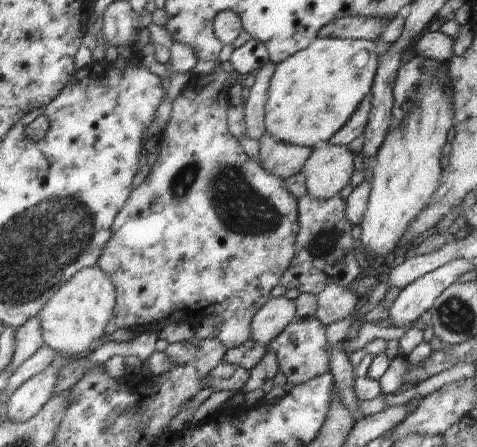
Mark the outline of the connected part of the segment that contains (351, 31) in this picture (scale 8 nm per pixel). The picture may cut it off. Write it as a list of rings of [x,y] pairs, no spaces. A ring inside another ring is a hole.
[[[362,16],[340,17],[325,24],[318,32],[318,37],[341,38],[348,40],[379,38],[382,26],[388,19],[362,18]]]

